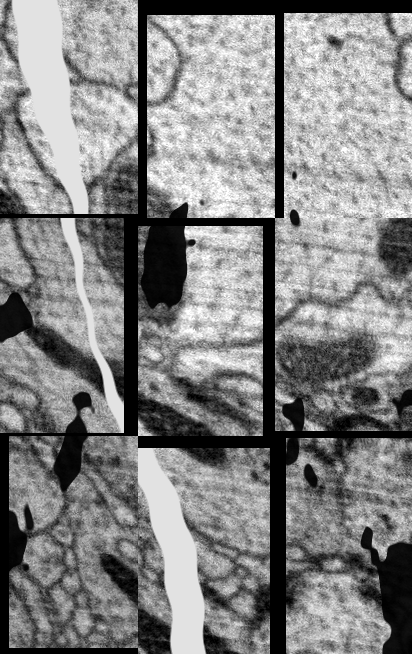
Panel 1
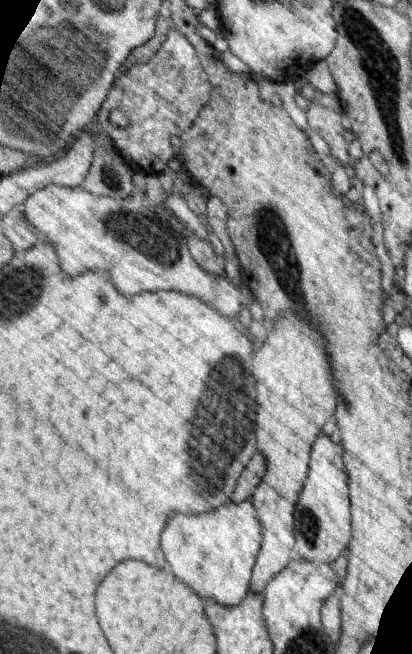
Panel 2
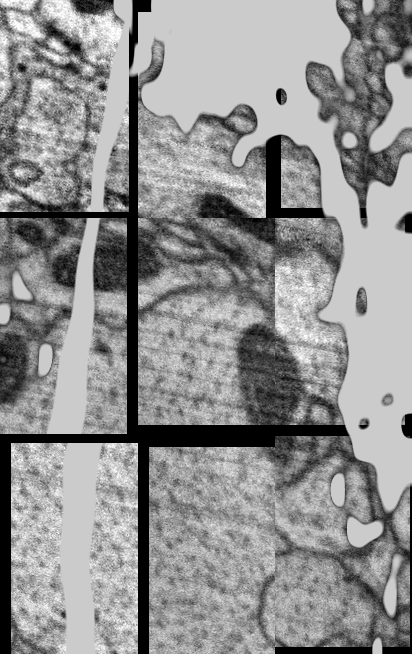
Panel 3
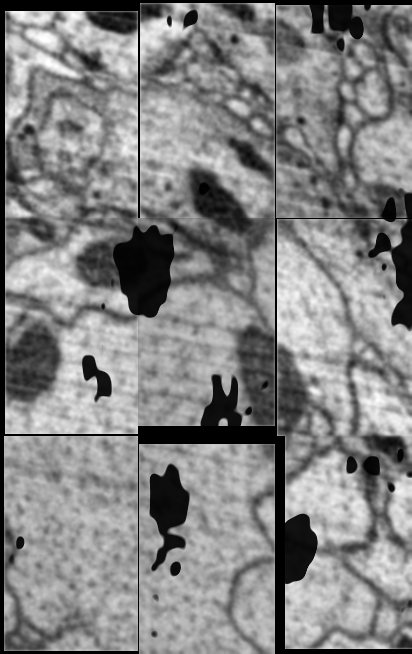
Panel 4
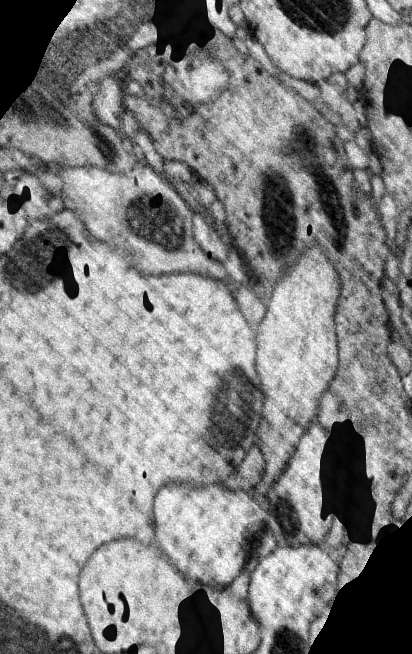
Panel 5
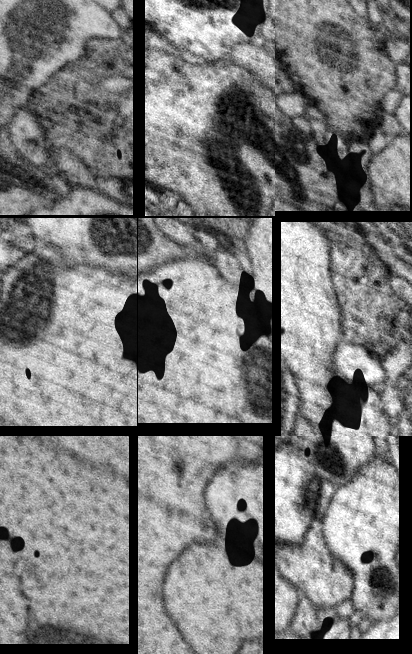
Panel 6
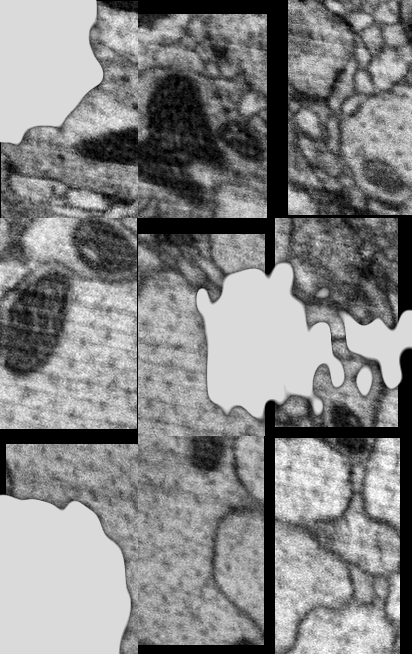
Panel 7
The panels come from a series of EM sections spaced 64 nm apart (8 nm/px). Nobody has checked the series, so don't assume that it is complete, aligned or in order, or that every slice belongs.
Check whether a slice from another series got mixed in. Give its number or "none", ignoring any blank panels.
none

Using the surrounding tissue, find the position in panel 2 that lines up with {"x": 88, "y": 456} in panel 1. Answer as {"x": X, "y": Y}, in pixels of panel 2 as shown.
{"x": 377, "y": 274}

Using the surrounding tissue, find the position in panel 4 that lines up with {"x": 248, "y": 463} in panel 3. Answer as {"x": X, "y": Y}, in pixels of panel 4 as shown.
{"x": 233, "y": 460}

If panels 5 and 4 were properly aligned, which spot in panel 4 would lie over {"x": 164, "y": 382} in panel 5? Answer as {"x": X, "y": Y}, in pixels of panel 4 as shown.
{"x": 198, "y": 386}

